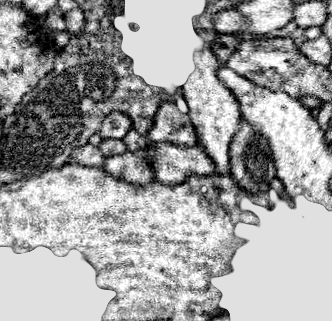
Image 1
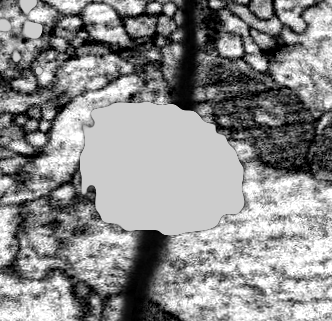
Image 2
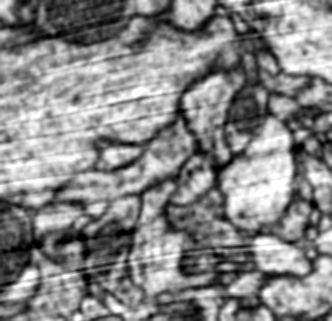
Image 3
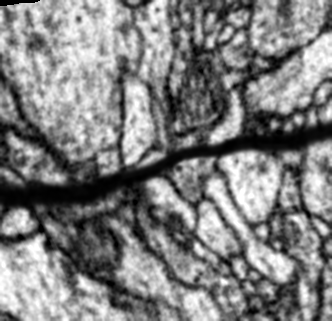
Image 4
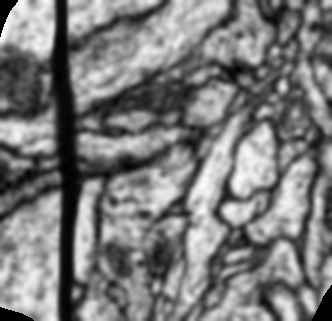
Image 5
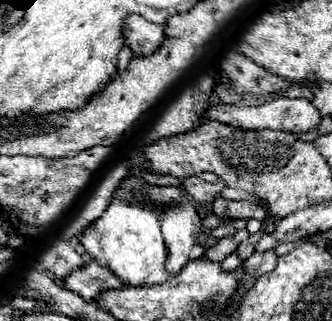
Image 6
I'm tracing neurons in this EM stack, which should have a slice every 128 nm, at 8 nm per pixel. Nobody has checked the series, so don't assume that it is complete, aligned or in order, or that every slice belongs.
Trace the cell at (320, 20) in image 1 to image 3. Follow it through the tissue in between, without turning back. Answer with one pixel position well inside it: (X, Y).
(328, 241)

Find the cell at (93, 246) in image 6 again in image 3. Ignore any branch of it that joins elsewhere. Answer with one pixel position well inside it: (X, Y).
(256, 187)

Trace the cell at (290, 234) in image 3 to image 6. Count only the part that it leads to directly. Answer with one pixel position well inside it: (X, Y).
(86, 283)

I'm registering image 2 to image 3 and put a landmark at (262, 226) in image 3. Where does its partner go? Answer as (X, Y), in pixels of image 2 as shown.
(131, 69)

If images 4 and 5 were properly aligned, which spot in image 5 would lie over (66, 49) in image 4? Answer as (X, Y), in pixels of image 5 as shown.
(47, 249)

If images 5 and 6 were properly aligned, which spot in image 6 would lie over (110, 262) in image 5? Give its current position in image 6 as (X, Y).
(256, 144)

